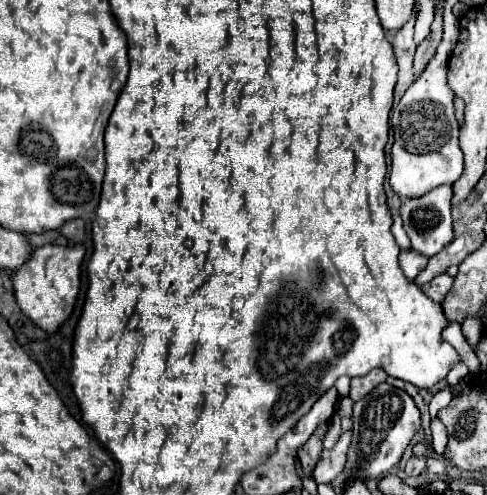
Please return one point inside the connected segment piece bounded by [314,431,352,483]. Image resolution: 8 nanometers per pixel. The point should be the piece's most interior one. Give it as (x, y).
(333, 460)

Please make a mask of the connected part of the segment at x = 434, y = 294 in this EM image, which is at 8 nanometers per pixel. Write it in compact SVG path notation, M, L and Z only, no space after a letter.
M442 273L438 277L434 277L430 283L422 285L422 291L434 301L434 303L442 303L442 299L446 297L446 293L450 291L454 279L448 273Z

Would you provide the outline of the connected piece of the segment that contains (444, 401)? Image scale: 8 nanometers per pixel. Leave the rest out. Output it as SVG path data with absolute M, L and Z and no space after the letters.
M450 387L440 389L440 391L432 397L432 401L430 401L430 417L436 417L436 413L438 413L442 407L446 407L450 401L452 401L452 389L450 389Z

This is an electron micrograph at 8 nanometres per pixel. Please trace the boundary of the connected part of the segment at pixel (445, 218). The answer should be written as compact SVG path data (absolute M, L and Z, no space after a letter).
M436 187L434 191L430 191L430 195L424 195L418 199L408 199L402 203L400 215L404 219L404 229L412 241L414 251L418 251L424 257L432 257L432 255L440 253L446 245L450 245L454 241L450 199L452 199L452 187Z

